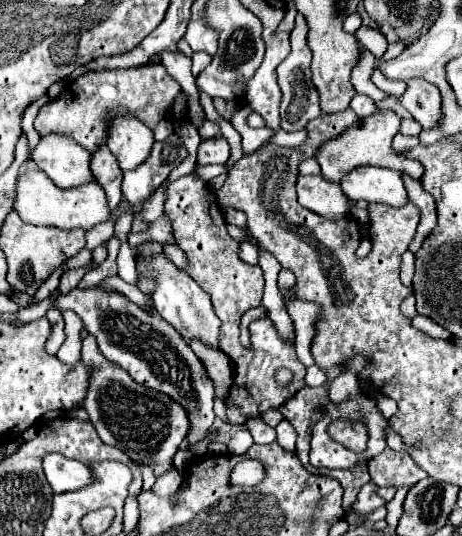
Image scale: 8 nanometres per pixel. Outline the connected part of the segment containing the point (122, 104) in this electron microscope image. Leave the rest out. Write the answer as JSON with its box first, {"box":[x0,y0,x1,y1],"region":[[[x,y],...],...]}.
{"box":[35,62,181,152],"region":[[[151,62],[137,68],[127,68],[127,70],[119,68],[119,70],[85,74],[85,78],[71,82],[57,100],[47,102],[39,110],[35,120],[35,130],[41,136],[47,136],[51,132],[69,136],[77,144],[93,152],[99,144],[105,142],[107,126],[103,124],[103,118],[111,108],[125,108],[133,112],[145,126],[155,128],[157,122],[167,112],[167,108],[171,106],[171,102],[177,98],[179,90],[181,86],[167,74],[161,62]]]}

